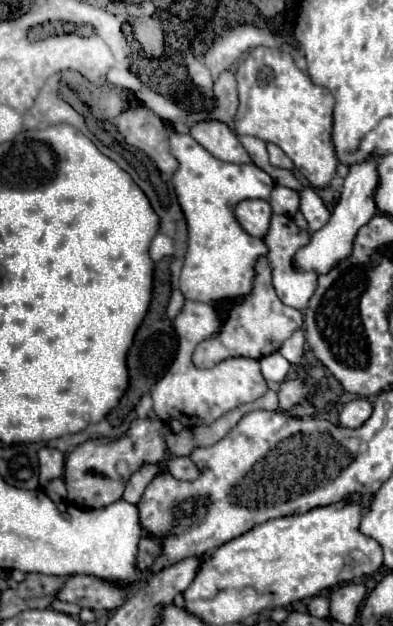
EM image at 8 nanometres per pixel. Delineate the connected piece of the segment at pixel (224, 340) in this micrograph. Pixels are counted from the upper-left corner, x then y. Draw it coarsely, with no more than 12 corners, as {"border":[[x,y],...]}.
{"border":[[268,258],[256,264],[244,302],[220,302],[222,332],[202,342],[194,364],[276,352],[302,326],[280,302]]}

